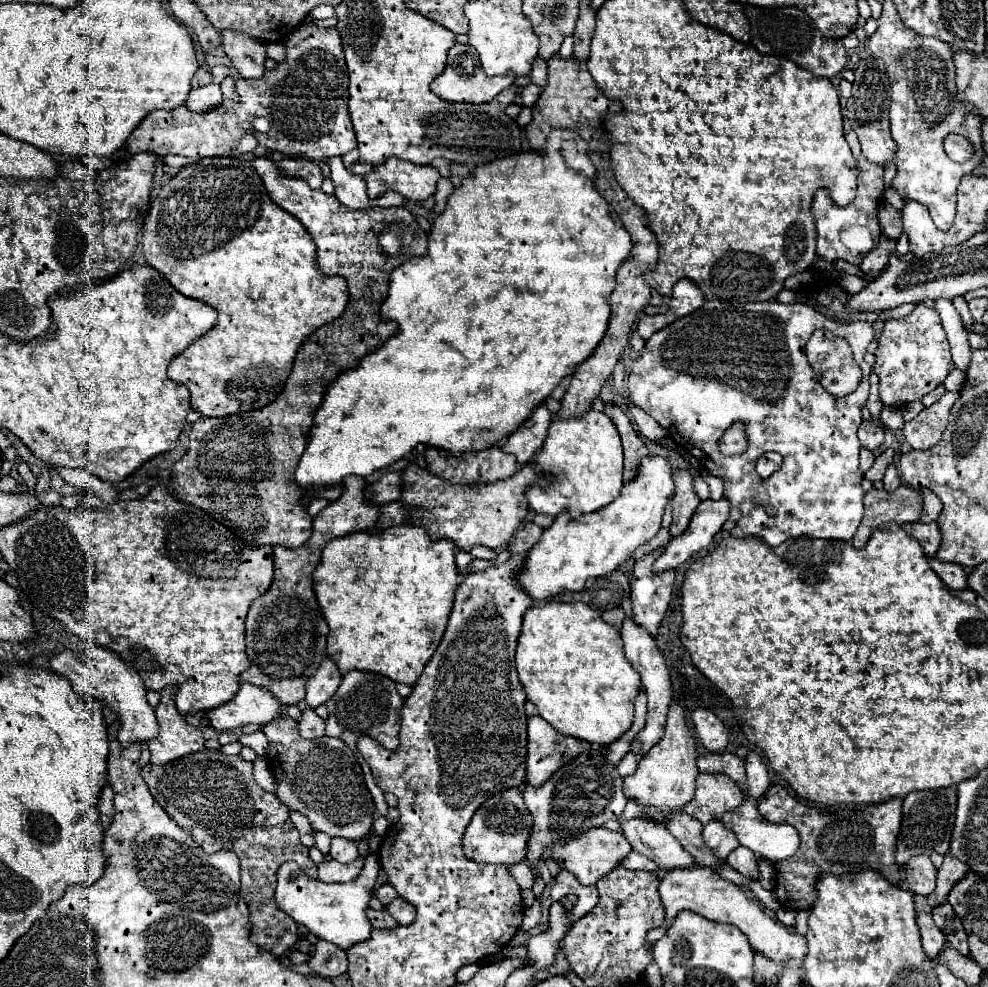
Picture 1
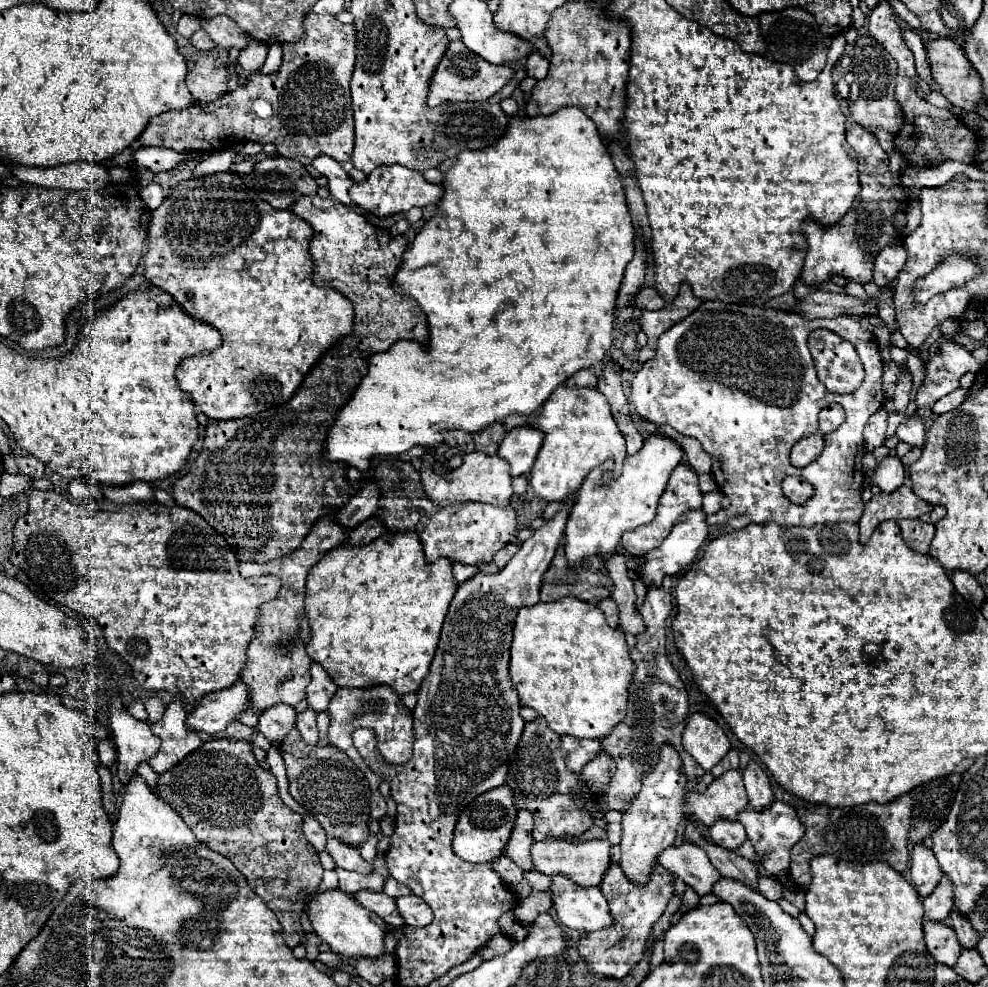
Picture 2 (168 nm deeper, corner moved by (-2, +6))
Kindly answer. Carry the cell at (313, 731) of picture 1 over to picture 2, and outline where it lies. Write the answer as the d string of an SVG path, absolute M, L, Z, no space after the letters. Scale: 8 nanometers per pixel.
M306 709L302 713L296 715L296 727L302 735L302 739L306 743L318 743L318 737L320 737L320 731L316 727L316 711L314 709Z

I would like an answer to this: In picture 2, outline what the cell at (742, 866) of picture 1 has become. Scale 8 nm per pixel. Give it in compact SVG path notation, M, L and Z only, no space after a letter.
M760 875L758 877L758 891L764 897L772 899L772 901L782 899L782 889L784 889L784 885L780 883L778 877L768 877L768 875Z

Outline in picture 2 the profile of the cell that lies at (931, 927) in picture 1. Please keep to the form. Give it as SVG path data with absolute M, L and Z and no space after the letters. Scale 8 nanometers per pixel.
M924 921L924 939L926 939L928 951L934 955L938 963L944 963L950 967L956 963L962 947L952 927L938 921Z

